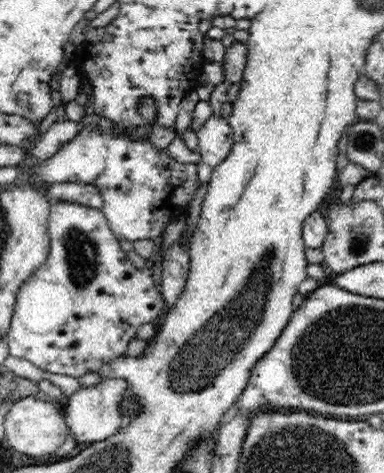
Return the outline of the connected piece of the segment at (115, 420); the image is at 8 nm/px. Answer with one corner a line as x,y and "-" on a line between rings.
107,379
107,381
98,381
97,384
89,388
80,388
68,397
68,401
62,406
64,421
66,422
68,432
73,436
73,442
76,449
81,450
87,445
105,441
108,438
119,434
123,424
129,424
127,418
121,414
120,401
129,385
125,379

